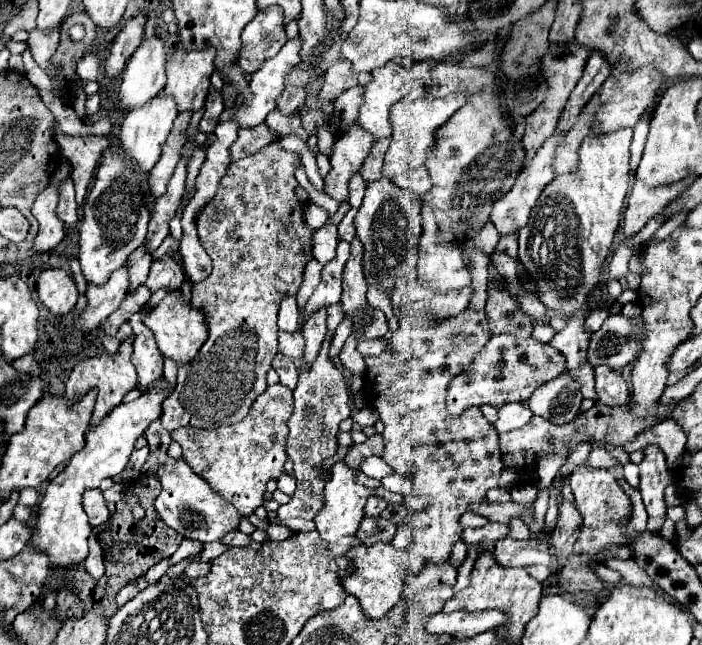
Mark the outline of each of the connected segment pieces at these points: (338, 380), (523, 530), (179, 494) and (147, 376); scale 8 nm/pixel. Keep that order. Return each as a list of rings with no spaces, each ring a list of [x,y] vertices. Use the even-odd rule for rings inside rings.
[[[326,337],[324,347],[320,349],[316,367],[312,367],[312,371],[300,371],[298,387],[294,391],[294,413],[288,419],[290,433],[286,439],[286,453],[294,461],[294,475],[296,475],[298,487],[292,495],[292,501],[286,505],[280,505],[278,509],[280,519],[292,519],[292,517],[312,519],[316,511],[320,511],[322,489],[324,489],[324,483],[320,479],[320,473],[324,469],[320,467],[320,461],[336,453],[338,425],[340,421],[350,417],[348,385],[346,385],[344,375],[328,359],[328,347],[330,347],[330,337]]]
[[[512,521],[510,523],[510,537],[512,539],[530,539],[532,535],[530,535],[530,529],[522,523],[522,521]]]
[[[156,419],[146,429],[144,437],[148,441],[150,455],[142,465],[142,471],[150,471],[160,479],[162,491],[154,501],[160,519],[180,535],[202,543],[212,543],[216,539],[222,539],[226,533],[234,531],[240,523],[240,515],[236,515],[236,509],[230,507],[230,503],[224,503],[224,499],[220,499],[220,495],[216,495],[216,491],[212,491],[212,487],[208,487],[208,483],[204,483],[204,479],[200,479],[183,459],[168,457],[166,451],[172,443],[172,437],[168,431],[164,431],[160,419]]]
[[[140,311],[140,313],[132,315],[132,319],[130,319],[130,325],[132,325],[134,333],[136,333],[132,363],[134,363],[136,371],[138,371],[138,389],[140,389],[140,393],[150,391],[150,387],[160,379],[162,365],[164,365],[164,357],[158,351],[158,345],[152,339],[152,333],[148,333],[146,327],[140,323],[140,319],[146,313],[148,311]]]

